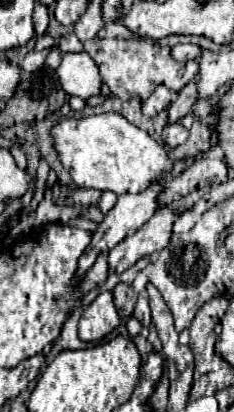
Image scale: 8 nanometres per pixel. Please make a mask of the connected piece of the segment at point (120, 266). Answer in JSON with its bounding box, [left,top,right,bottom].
[109,207,177,273]

